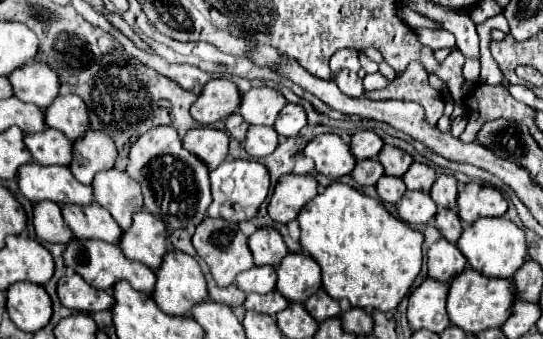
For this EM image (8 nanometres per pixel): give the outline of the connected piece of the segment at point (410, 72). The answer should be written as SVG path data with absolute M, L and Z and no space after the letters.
M412 61L402 73L396 75L396 79L378 91L366 93L368 99L402 99L402 101L414 101L424 107L428 115L428 123L436 125L436 121L442 117L444 111L444 99L442 95L428 85L428 73L422 63Z

